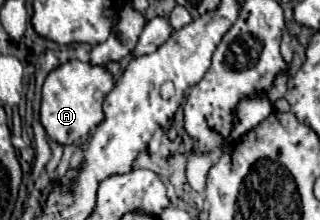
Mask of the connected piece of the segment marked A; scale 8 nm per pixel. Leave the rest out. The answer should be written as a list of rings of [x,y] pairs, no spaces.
[[[76,58],[52,70],[42,88],[42,108],[40,108],[40,122],[46,128],[46,134],[60,146],[86,142],[92,130],[104,120],[102,102],[112,88],[114,80],[106,68],[92,66]]]

